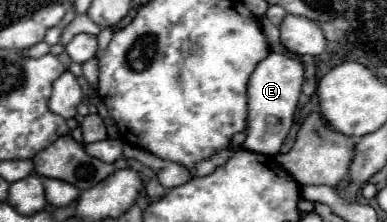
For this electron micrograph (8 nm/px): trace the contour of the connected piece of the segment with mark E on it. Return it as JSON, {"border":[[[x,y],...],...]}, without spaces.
{"border":[[[271,52],[261,60],[247,84],[247,138],[243,148],[249,152],[275,156],[281,150],[285,136],[293,124],[293,112],[299,102],[303,84],[303,64],[297,58]]]}

